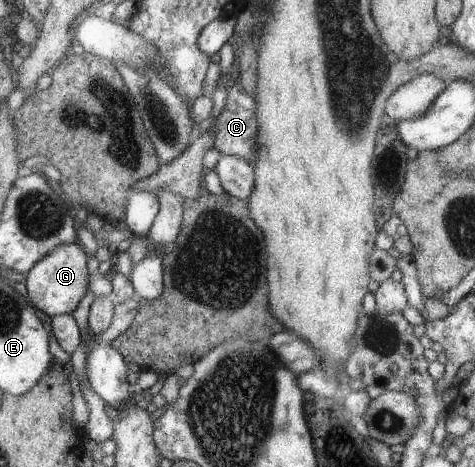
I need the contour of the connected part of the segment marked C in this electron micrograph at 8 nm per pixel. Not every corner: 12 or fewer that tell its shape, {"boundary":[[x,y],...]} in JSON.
{"boundary":[[239,74],[220,114],[213,147],[250,162],[255,155],[254,98]]}

